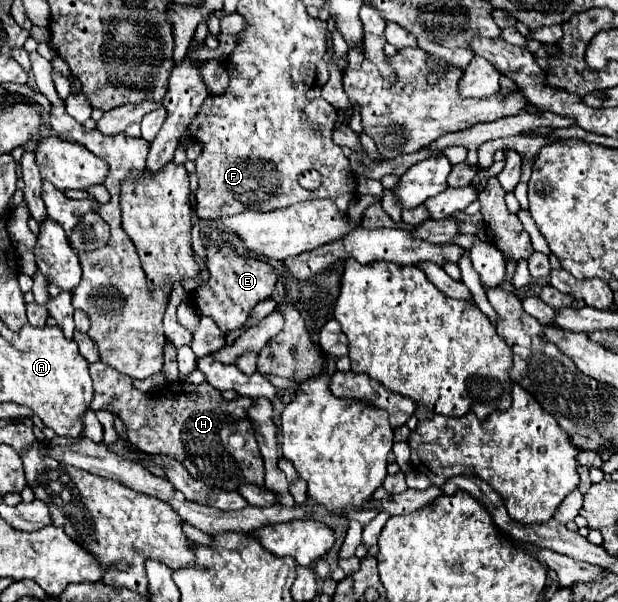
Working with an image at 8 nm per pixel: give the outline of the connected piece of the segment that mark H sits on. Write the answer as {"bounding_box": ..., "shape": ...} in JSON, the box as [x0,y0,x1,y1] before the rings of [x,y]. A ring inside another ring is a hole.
{"bounding_box":[90,362,264,490],"shape":[[[96,362],[90,364],[90,376],[94,382],[94,400],[90,404],[92,410],[108,410],[116,416],[120,416],[124,420],[124,424],[128,426],[128,438],[130,442],[146,452],[146,454],[164,454],[164,456],[172,456],[174,460],[178,460],[196,480],[202,480],[210,486],[218,486],[222,490],[236,490],[236,486],[252,482],[256,486],[264,486],[264,462],[262,462],[262,454],[258,450],[256,438],[254,438],[254,430],[250,420],[246,420],[246,410],[250,408],[252,400],[250,398],[238,398],[238,400],[222,400],[220,392],[216,388],[210,388],[210,384],[202,382],[202,384],[188,384],[184,380],[178,382],[168,382],[164,384],[160,390],[156,392],[140,392],[132,386],[132,378],[114,370],[112,366],[104,364],[104,362]],[[232,434],[240,434],[246,444],[244,448],[232,448],[228,438]]]}

